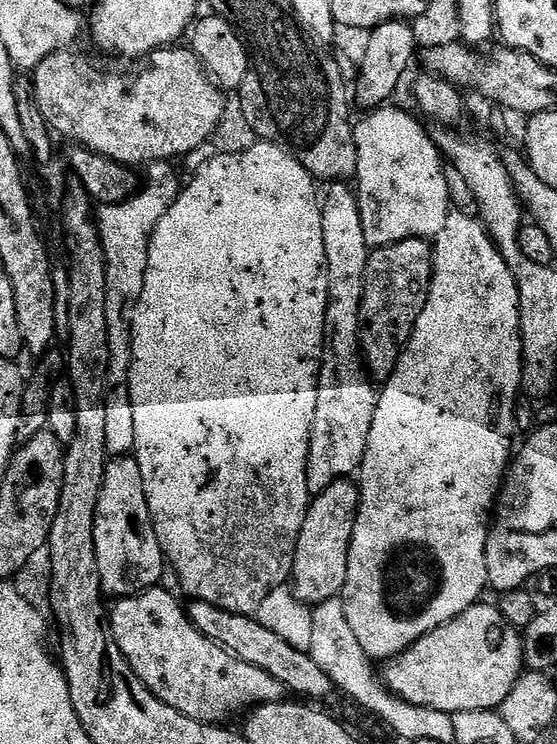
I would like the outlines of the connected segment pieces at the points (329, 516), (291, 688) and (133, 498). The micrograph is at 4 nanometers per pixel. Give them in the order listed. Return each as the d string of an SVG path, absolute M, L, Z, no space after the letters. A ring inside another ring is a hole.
M348 478L334 481L309 503L290 577L292 593L301 603L315 606L327 600L335 600L343 593L348 569L348 551L356 525L356 511L359 508L359 487Z
M192 600L189 605L186 608L188 621L202 635L228 649L242 662L250 662L250 666L258 666L258 670L266 670L266 674L270 674L279 684L284 685L289 693L297 692L300 695L297 697L320 702L316 700L334 692L332 679L316 665L309 653L294 650L294 646L286 646L286 642L282 642L278 634L270 634L270 630L266 630L266 626L259 624L253 617L239 616L233 612L215 608L210 602L201 600Z
M116 454L104 465L94 518L94 550L103 591L112 598L136 596L157 587L166 572L164 551L156 537L135 455Z

